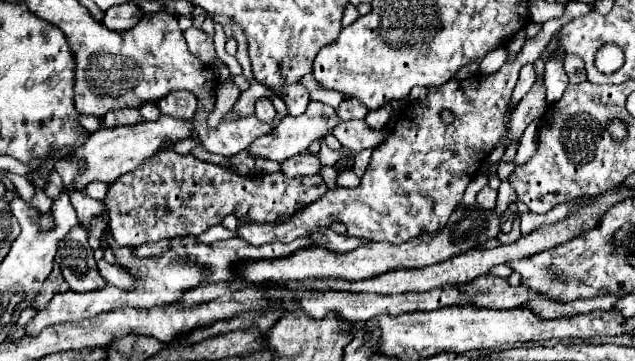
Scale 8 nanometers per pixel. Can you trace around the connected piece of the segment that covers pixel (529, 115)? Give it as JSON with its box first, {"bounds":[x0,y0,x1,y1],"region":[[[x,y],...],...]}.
{"bounds":[505,78,547,148],"region":[[[539,78],[535,86],[525,94],[525,98],[517,104],[517,108],[511,112],[509,128],[507,128],[507,142],[505,142],[507,148],[521,140],[525,128],[543,114],[545,106],[547,106],[545,88],[543,88],[543,80]]]}

